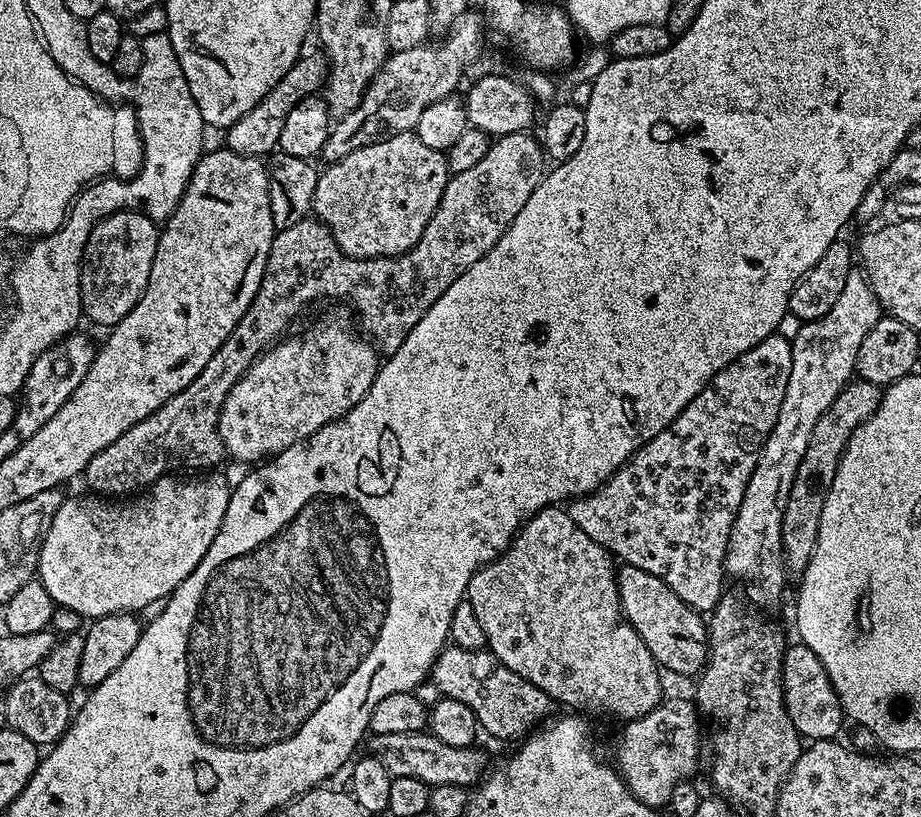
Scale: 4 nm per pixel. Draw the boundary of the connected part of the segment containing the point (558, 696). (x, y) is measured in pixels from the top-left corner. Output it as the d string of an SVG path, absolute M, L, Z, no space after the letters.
M553 506L544 508L540 512L534 513L529 520L525 520L508 549L497 560L492 560L483 568L478 569L468 583L466 603L474 606L474 615L478 617L478 623L482 625L482 634L486 634L487 651L495 654L507 668L514 670L514 674L518 674L522 678L526 678L526 682L538 686L538 690L545 692L557 705L565 704L568 707L565 709L575 710L580 714L593 712L596 716L617 716L620 722L637 720L639 716L646 715L662 702L662 695L660 696L662 669L650 654L650 650L646 650L646 642L642 642L640 635L624 619L624 614L620 610L620 595L616 589L617 571L618 568L614 563L612 553L607 552L602 546L598 546L598 542L594 542L594 538L590 538L585 532L578 530L578 526L574 526L574 518L570 518L563 507Z

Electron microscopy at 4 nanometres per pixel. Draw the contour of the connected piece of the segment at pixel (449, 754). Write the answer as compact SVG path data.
M424 730L416 733L373 735L371 741L371 755L380 760L382 766L386 766L386 770L392 777L418 778L430 786L438 784L476 786L479 785L489 767L488 760L479 752L479 747L446 746L446 742L438 742L438 738L434 738Z

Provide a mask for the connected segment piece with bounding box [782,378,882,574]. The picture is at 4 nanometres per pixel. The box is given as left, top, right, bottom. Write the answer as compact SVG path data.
M853 379L844 385L838 398L826 406L822 418L814 422L814 431L810 433L810 442L806 446L806 454L802 454L802 462L798 462L798 470L794 474L782 514L782 555L784 567L789 573L802 574L806 566L810 566L810 558L814 558L818 542L818 526L822 526L822 506L826 506L826 494L830 494L830 486L834 486L834 474L842 454L848 449L854 430L858 430L858 426L878 410L881 395L881 385Z

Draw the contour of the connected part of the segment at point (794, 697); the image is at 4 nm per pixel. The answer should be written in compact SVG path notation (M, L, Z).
M801 643L789 645L783 658L783 700L787 716L799 735L806 740L833 739L842 728L839 696L833 690L825 668L812 650Z

